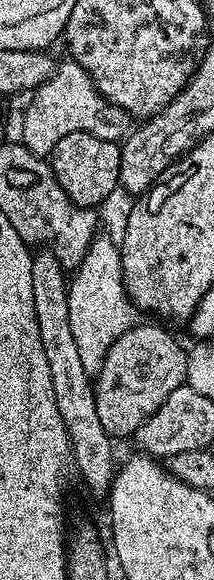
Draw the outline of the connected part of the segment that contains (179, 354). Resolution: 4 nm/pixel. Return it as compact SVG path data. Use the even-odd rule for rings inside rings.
M138 322L128 328L107 350L101 371L96 373L93 384L95 406L100 409L99 422L112 438L132 437L167 402L167 394L186 383L189 354L160 323Z

